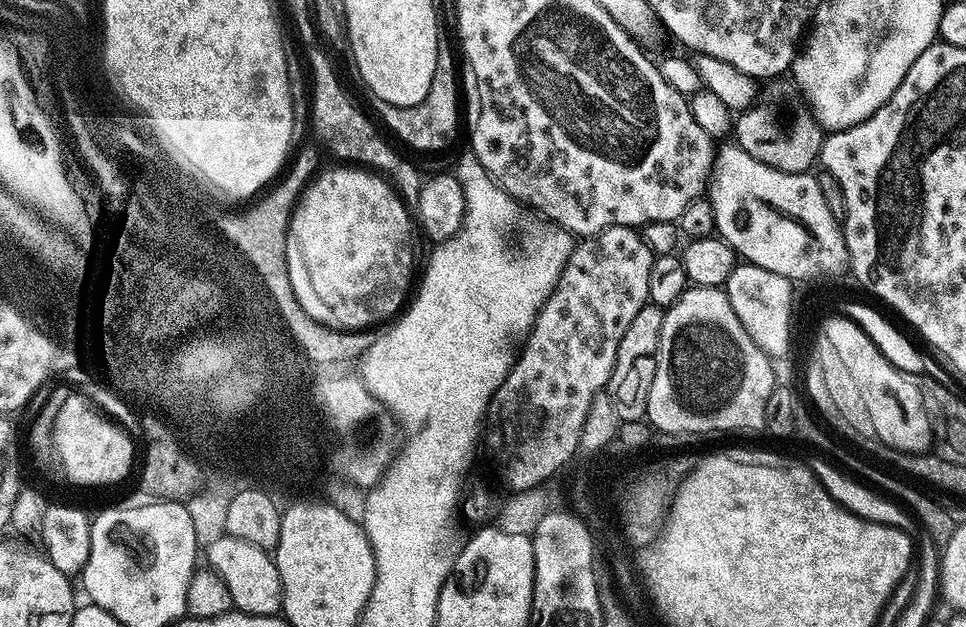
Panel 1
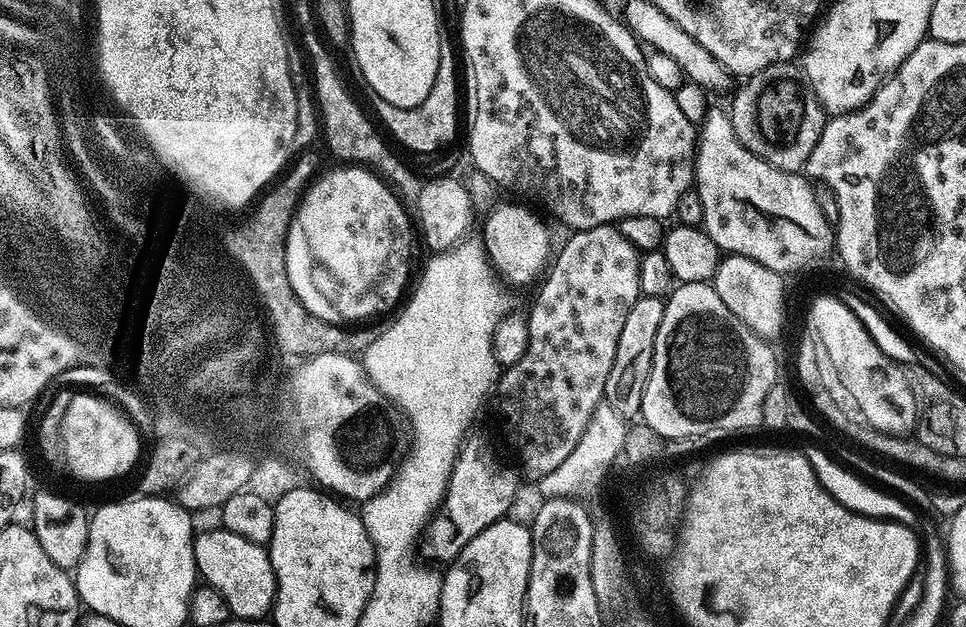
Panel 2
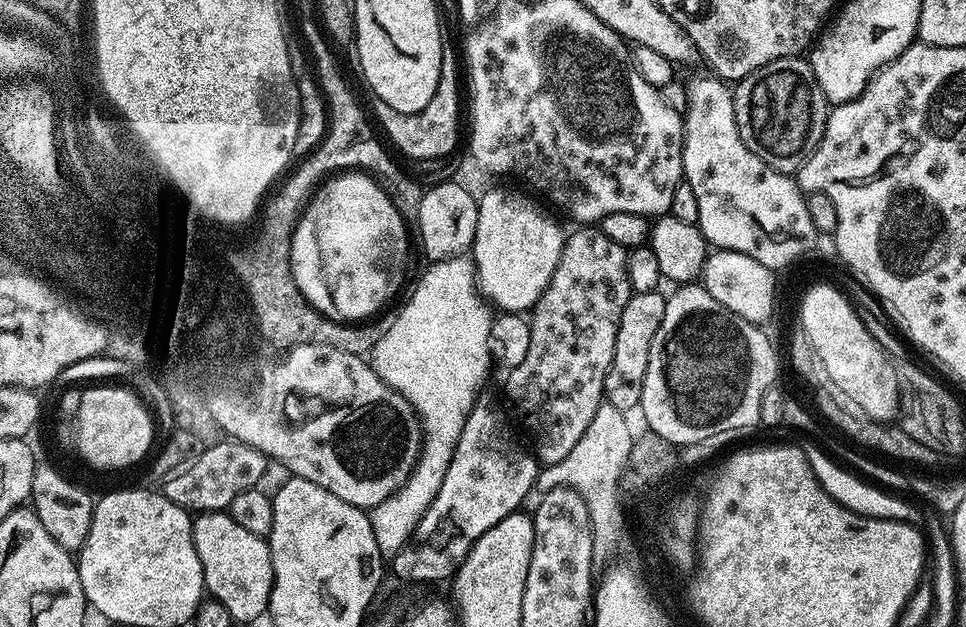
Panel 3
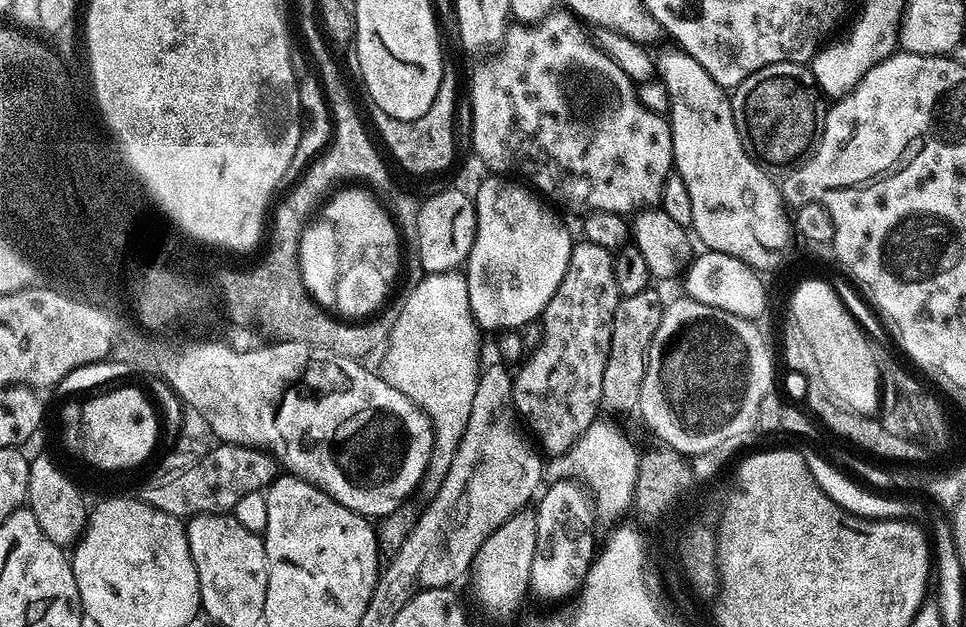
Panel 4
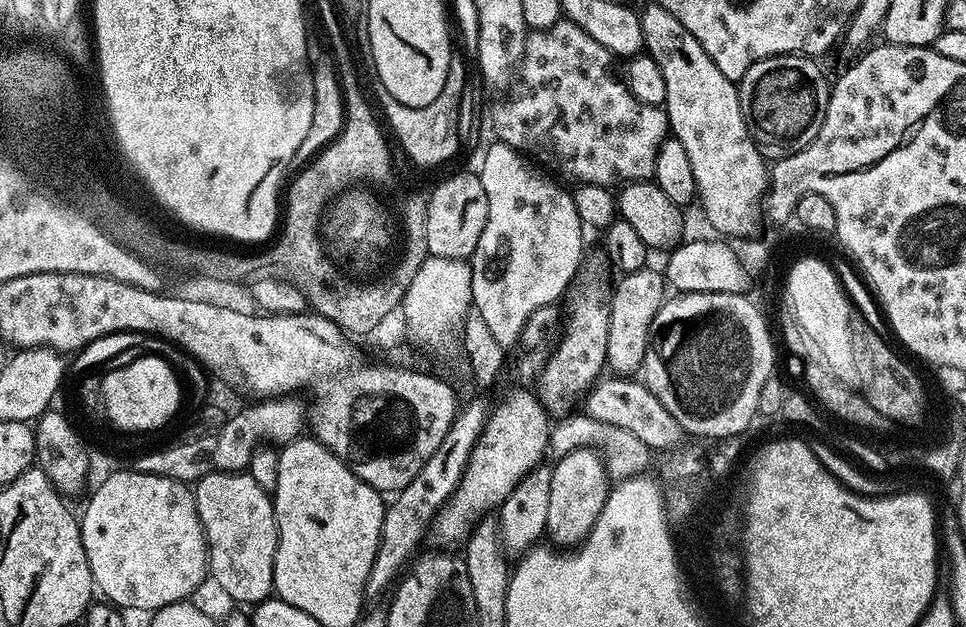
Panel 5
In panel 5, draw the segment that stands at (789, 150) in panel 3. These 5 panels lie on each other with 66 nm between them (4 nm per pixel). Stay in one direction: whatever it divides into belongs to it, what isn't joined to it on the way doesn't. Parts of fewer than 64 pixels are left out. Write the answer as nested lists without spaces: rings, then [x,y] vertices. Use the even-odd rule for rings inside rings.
[[[799,54],[771,56],[759,60],[738,82],[740,113],[748,139],[765,161],[784,160],[802,151],[822,130],[826,118],[830,84],[824,81],[815,59]]]

